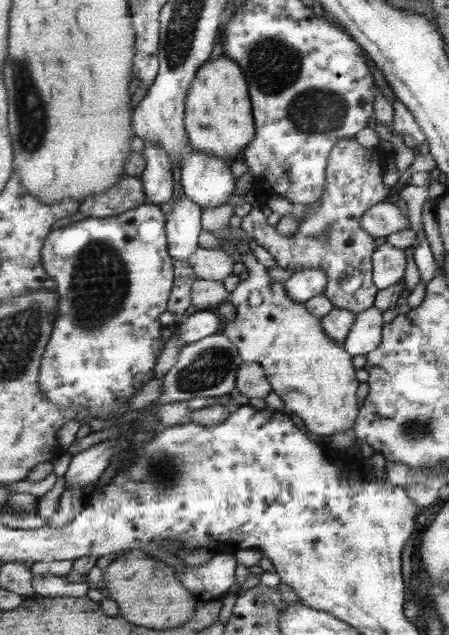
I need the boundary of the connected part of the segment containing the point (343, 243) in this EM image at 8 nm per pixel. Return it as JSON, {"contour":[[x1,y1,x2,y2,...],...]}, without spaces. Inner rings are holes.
{"contour":[[355,138,337,140,328,154,327,166,324,169,325,182,320,197,310,205,310,209,298,220,297,230,290,235,276,232,274,226,265,222,260,207,252,208,241,217,240,228,255,240,257,246,265,248,275,260,275,265,285,270,295,271,319,268,325,273,326,283,322,296,334,308,349,310,353,315,363,313,365,309,375,305,377,288,372,283,372,254,376,250,375,238,367,234,360,225,364,212,378,202,383,202,391,192,387,185,381,182,381,164,390,154,382,151,378,146,365,149,355,141]]}

